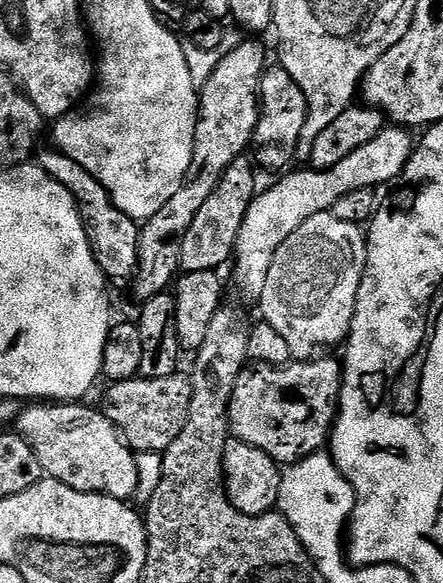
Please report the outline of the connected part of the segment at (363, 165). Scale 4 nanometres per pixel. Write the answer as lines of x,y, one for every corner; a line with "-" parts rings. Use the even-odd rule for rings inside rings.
399,125
385,126
384,131
374,137
374,141
366,141
362,149
354,149
350,157
345,157
325,171
307,169
285,174
269,191
261,190
256,200
246,213
246,221
242,221
242,229
236,242
236,283
246,298
258,301
262,291
266,289
266,277
270,277
270,265
274,265
274,253
310,217
323,211
331,211
334,204
342,201
346,193
358,193
358,189
381,189
387,183
399,180
403,176
406,165
414,150
414,135
407,127

